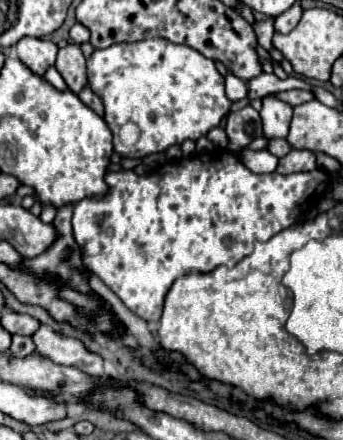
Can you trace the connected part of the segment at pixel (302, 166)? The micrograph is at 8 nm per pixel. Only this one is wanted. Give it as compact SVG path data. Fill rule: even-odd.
M291 150L287 156L283 156L279 160L279 166L277 166L277 172L287 176L287 174L293 174L293 172L311 172L315 170L315 154L309 152L309 150Z

